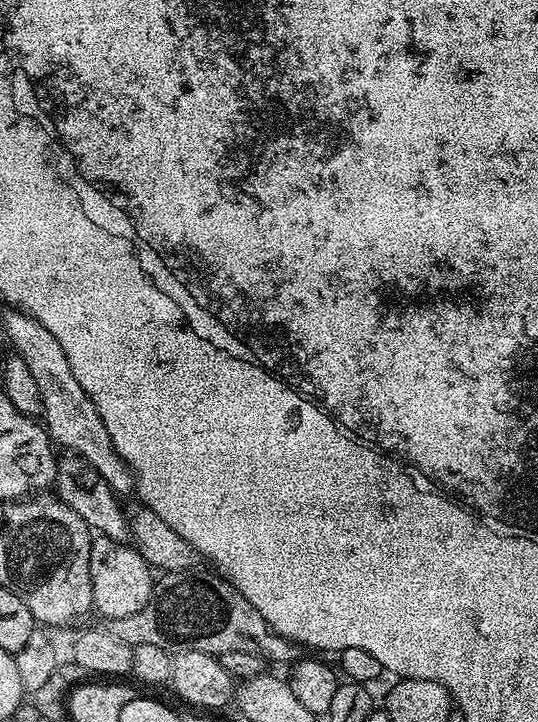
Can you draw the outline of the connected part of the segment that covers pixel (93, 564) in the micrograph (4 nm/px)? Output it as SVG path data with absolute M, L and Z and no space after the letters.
M97 535L90 546L90 586L92 587L92 607L104 615L105 621L118 618L130 618L130 614L138 614L142 606L153 603L154 572L135 546L128 542L114 542L110 538Z

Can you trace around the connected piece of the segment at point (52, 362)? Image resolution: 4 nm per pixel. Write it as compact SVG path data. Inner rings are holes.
M9 307L7 311L4 316L4 332L12 342L15 355L26 362L31 377L38 385L43 404L42 420L49 437L71 455L82 457L106 480L117 497L125 498L131 492L135 493L138 488L136 475L114 450L114 442L110 442L110 434L106 434L106 422L102 422L94 402L86 394L86 390L82 390L82 382L74 378L74 370L70 370L66 350L58 346L58 338L54 338L54 334L50 334L46 326L39 324L27 312L14 307Z

